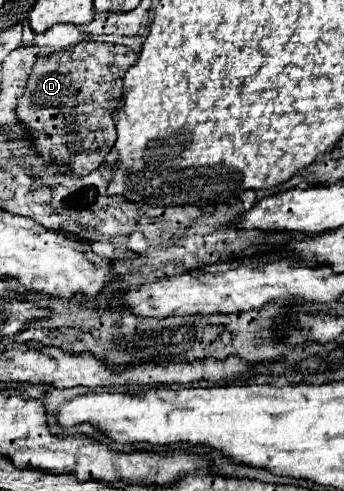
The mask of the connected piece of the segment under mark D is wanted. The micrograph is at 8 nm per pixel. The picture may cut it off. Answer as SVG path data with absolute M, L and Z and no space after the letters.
M81 42L71 50L37 60L17 116L33 134L35 148L45 160L73 166L75 176L87 176L105 162L117 140L113 110L121 106L123 76L135 60L137 54L127 46L101 42Z

